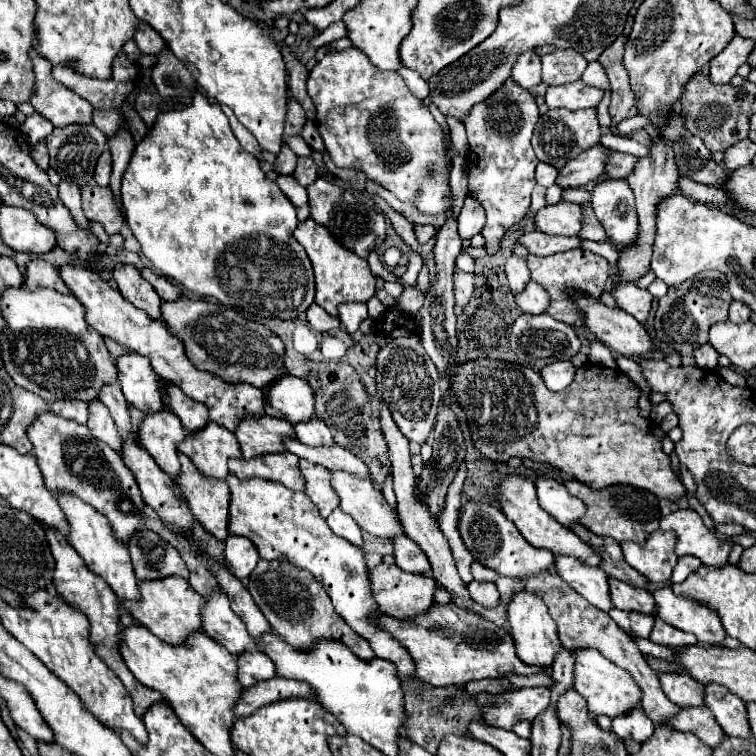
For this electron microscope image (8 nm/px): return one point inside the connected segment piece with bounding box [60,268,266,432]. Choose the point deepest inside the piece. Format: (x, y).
(107, 312)

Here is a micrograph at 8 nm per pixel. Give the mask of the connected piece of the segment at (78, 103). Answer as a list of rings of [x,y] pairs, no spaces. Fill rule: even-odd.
[[[32,52],[32,64],[36,74],[36,96],[32,98],[32,106],[36,112],[54,126],[92,124],[92,104],[56,82],[50,74],[52,64],[40,54]]]

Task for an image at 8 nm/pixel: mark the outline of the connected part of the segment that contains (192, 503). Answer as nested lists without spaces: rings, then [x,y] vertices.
[[[180,454],[182,472],[178,486],[188,500],[188,506],[196,520],[218,540],[226,540],[228,532],[228,510],[230,510],[230,488],[224,480],[212,480],[202,476],[198,468]]]

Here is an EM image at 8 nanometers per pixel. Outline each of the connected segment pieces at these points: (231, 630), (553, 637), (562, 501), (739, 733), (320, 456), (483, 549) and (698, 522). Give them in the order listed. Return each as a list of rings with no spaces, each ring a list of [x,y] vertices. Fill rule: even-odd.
[[[214,592],[202,610],[204,632],[222,644],[230,654],[240,656],[252,646],[246,624],[232,612],[224,592]]]
[[[526,590],[516,592],[508,602],[508,624],[510,624],[510,634],[516,642],[516,652],[522,662],[542,664],[542,666],[552,664],[554,654],[560,650],[560,642],[558,642],[556,622],[548,614],[548,608],[540,596]]]
[[[542,476],[536,480],[538,488],[538,500],[540,506],[554,516],[564,528],[572,528],[572,524],[580,524],[580,518],[584,516],[584,502],[570,496],[566,486],[550,476]]]
[[[706,684],[704,694],[706,694],[706,704],[710,712],[714,714],[716,722],[722,726],[722,730],[728,736],[744,738],[744,740],[752,738],[746,702],[742,702],[738,696],[728,692],[728,688],[718,684]]]
[[[292,440],[292,444],[288,444],[288,452],[296,454],[298,458],[304,458],[308,462],[322,464],[330,472],[344,470],[344,472],[352,472],[360,480],[374,482],[372,476],[370,476],[368,466],[358,456],[348,452],[346,448],[340,448],[340,446],[332,446],[332,448],[308,448],[308,446],[300,444],[298,440]]]
[[[468,502],[466,508],[460,512],[458,530],[460,530],[464,544],[472,552],[474,560],[486,568],[492,568],[500,576],[528,578],[528,576],[538,576],[542,572],[556,572],[554,554],[544,548],[532,548],[532,544],[528,544],[520,536],[518,528],[498,508],[490,504]]]
[[[678,510],[662,518],[660,526],[670,526],[678,534],[676,554],[698,556],[708,566],[724,566],[728,564],[728,554],[734,546],[732,540],[720,540],[714,532],[710,532],[702,518],[692,510]]]

